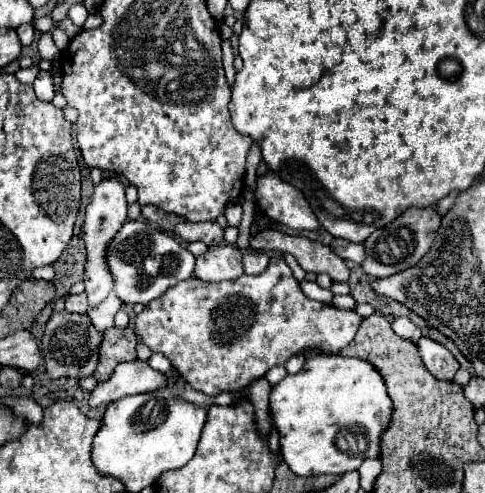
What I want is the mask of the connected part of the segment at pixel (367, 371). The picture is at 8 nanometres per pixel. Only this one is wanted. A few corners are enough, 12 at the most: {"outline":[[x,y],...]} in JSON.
{"outline":[[313,356],[271,388],[299,476],[379,458],[395,406],[379,370]]}

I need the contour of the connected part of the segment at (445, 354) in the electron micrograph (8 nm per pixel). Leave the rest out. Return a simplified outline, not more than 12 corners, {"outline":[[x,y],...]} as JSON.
{"outline":[[423,336],[419,354],[439,380],[453,380],[459,362],[443,344]]}

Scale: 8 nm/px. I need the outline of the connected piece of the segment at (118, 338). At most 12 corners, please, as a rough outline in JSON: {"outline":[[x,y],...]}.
{"outline":[[109,328],[99,346],[97,382],[111,376],[119,362],[131,362],[135,332]]}

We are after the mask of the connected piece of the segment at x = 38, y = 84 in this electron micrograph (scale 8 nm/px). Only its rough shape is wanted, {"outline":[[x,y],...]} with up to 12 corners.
{"outline":[[39,72],[33,82],[35,94],[43,102],[51,102],[51,72]]}

